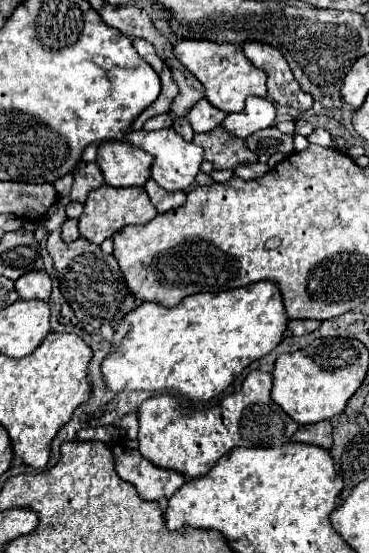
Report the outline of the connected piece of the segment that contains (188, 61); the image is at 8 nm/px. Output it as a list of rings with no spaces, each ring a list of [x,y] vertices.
[[[181,40],[173,52],[175,58],[179,58],[179,62],[203,84],[205,98],[223,112],[243,110],[247,96],[267,96],[267,74],[261,68],[255,68],[243,54],[243,48],[235,48],[235,44]]]

